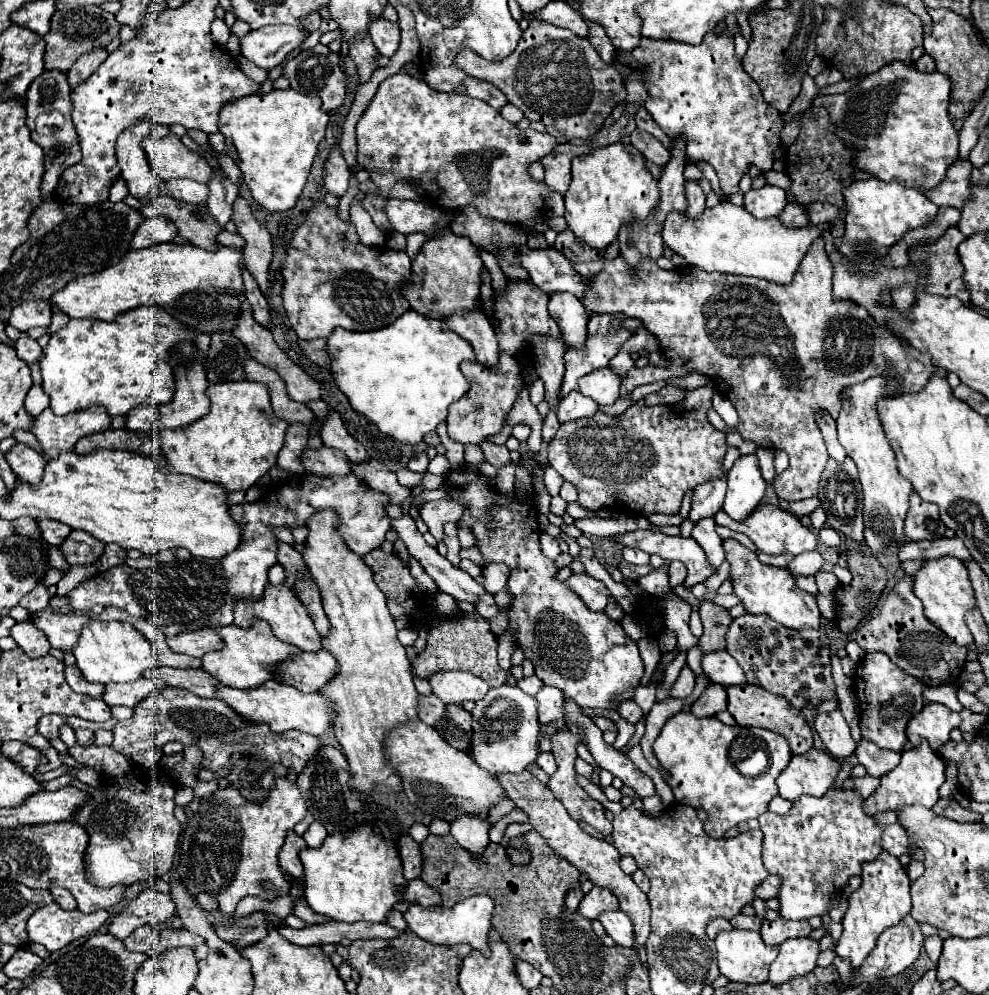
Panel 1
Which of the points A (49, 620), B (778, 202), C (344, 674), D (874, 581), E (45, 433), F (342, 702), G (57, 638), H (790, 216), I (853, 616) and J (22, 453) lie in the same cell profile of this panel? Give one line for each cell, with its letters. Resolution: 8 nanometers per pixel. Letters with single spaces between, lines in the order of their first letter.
A G
B
C F
D I
E
H
J

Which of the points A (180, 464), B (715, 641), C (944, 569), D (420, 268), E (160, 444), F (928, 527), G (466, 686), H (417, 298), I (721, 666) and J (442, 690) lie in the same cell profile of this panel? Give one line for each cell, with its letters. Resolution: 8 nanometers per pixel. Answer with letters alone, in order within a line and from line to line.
A E
B
C
D H
F
G J
I

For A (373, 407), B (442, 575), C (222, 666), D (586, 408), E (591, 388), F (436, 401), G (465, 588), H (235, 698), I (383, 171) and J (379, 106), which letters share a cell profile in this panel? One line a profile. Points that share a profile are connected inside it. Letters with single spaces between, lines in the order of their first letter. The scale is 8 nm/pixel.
A F
B G
C
D
E
H
I J

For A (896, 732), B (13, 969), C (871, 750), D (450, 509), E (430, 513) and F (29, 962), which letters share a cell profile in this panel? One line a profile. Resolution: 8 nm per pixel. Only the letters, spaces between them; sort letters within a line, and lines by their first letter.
A
B F
C
D E

